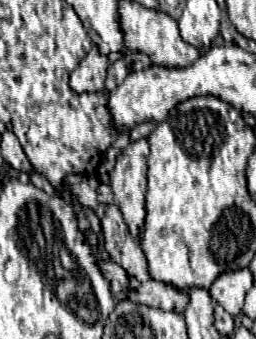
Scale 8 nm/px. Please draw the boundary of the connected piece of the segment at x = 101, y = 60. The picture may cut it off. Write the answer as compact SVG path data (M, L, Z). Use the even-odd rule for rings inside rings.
M93 45L93 49L87 53L87 57L71 73L71 81L69 81L71 89L75 89L77 93L103 89L107 67L109 67L109 59Z

